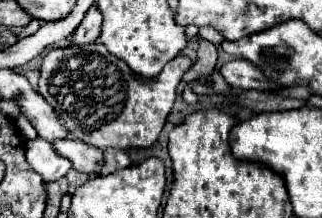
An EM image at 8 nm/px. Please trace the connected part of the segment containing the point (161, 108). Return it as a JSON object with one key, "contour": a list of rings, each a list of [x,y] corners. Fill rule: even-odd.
{"contour":[[[103,43],[75,45],[49,49],[41,65],[39,93],[55,109],[63,125],[83,143],[107,149],[107,147],[149,147],[157,141],[167,115],[175,103],[175,91],[181,77],[189,71],[193,61],[187,55],[177,55],[163,71],[151,79],[137,77],[129,65],[113,57]],[[65,75],[79,77],[77,87],[65,87]]]}

